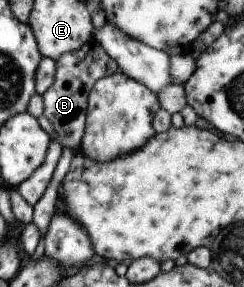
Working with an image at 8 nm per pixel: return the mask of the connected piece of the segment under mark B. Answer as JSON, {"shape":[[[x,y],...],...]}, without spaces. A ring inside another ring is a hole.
{"shape":[[[92,37],[79,50],[62,54],[55,59],[56,69],[53,82],[41,95],[43,115],[52,124],[53,135],[62,148],[73,151],[79,146],[85,125],[87,95],[95,81],[118,71],[116,62],[108,57],[104,48]]]}

